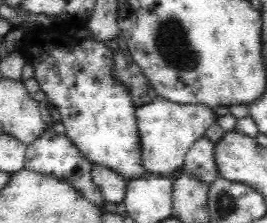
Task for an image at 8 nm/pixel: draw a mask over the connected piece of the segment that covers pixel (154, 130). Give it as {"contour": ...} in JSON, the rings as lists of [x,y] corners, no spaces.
{"contour":[[[158,96],[150,103],[137,107],[136,113],[137,131],[139,132],[141,165],[146,173],[152,173],[155,176],[171,177],[175,171],[180,171],[187,152],[206,135],[208,129],[216,123],[214,109],[206,104],[179,104],[172,103],[170,100]]]}

